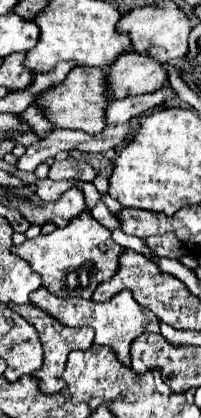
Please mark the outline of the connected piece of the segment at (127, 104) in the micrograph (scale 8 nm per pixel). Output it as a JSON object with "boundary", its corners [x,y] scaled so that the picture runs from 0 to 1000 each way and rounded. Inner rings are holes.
{"boundary":[[[806,206],[796,220],[716,225],[716,230],[657,230],[657,234],[607,234],[607,239],[557,239],[517,268],[527,297],[537,301],[587,301],[627,297],[657,282],[726,273],[756,258],[786,258],[806,244],[836,244],[876,234],[876,220],[846,206]]]}

